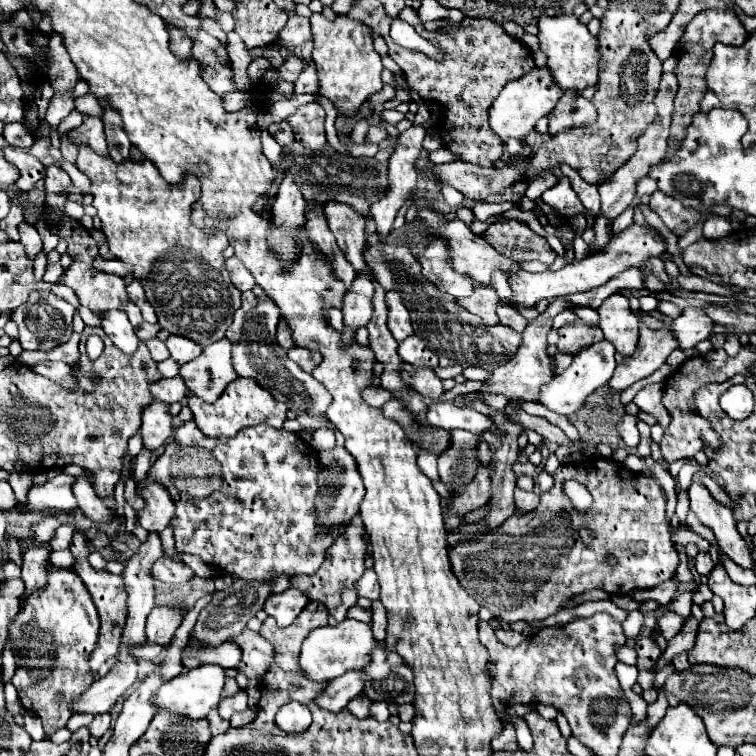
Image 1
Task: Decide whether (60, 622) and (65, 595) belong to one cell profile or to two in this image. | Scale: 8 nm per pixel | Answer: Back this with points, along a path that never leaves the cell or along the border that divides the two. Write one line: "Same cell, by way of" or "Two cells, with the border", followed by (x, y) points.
Same cell, by way of (63, 608)

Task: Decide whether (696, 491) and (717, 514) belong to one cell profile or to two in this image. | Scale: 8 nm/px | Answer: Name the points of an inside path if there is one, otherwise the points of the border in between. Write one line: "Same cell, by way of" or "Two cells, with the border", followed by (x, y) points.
Same cell, by way of (704, 505)

